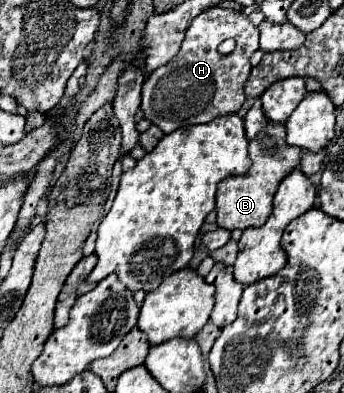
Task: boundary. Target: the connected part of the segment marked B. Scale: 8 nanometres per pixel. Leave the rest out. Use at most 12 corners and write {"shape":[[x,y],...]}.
{"shape":[[286,127],[250,141],[252,167],[216,191],[218,227],[262,227],[280,181],[300,165]]}

